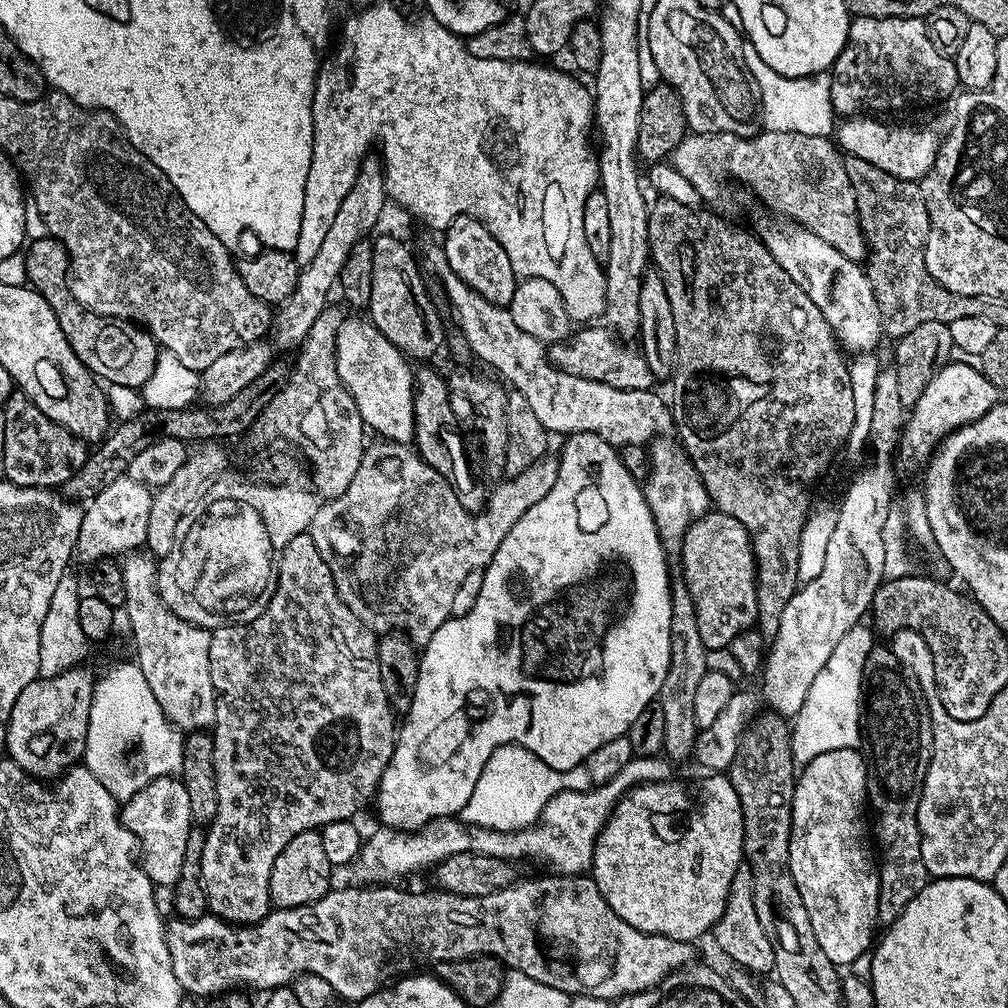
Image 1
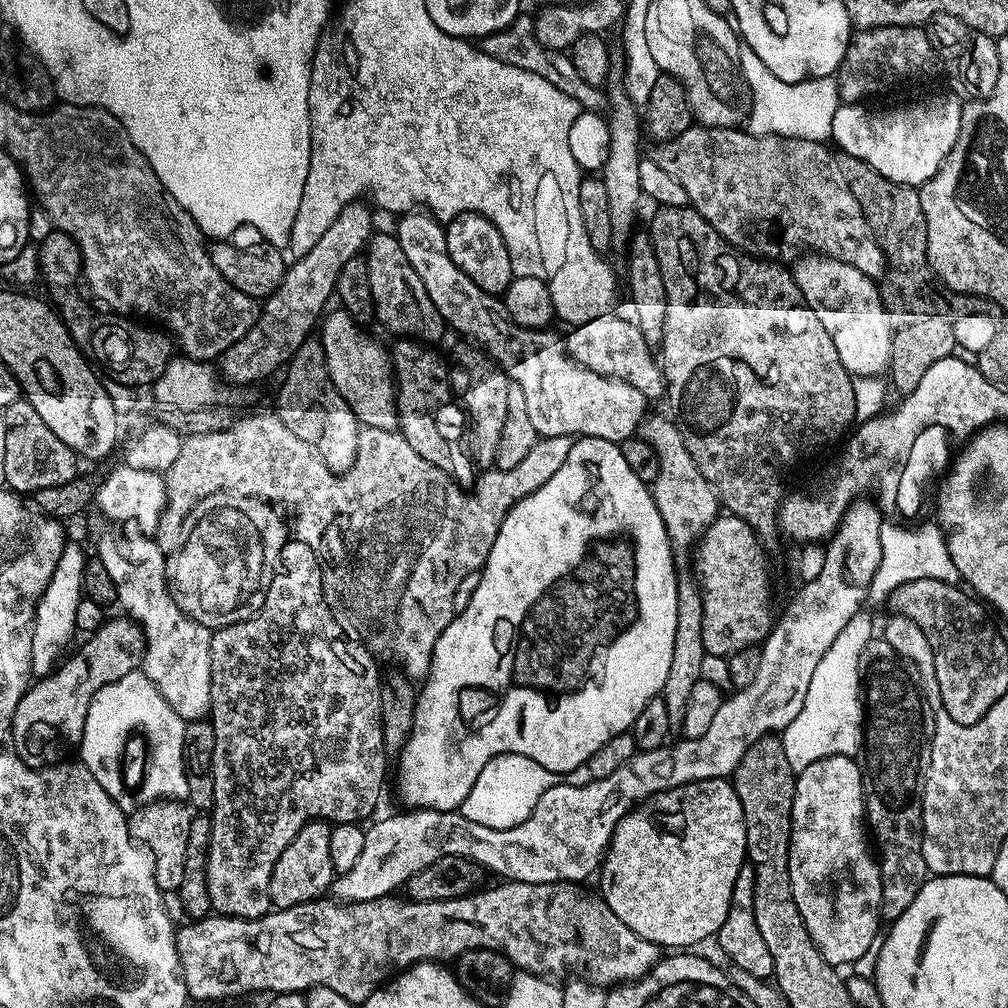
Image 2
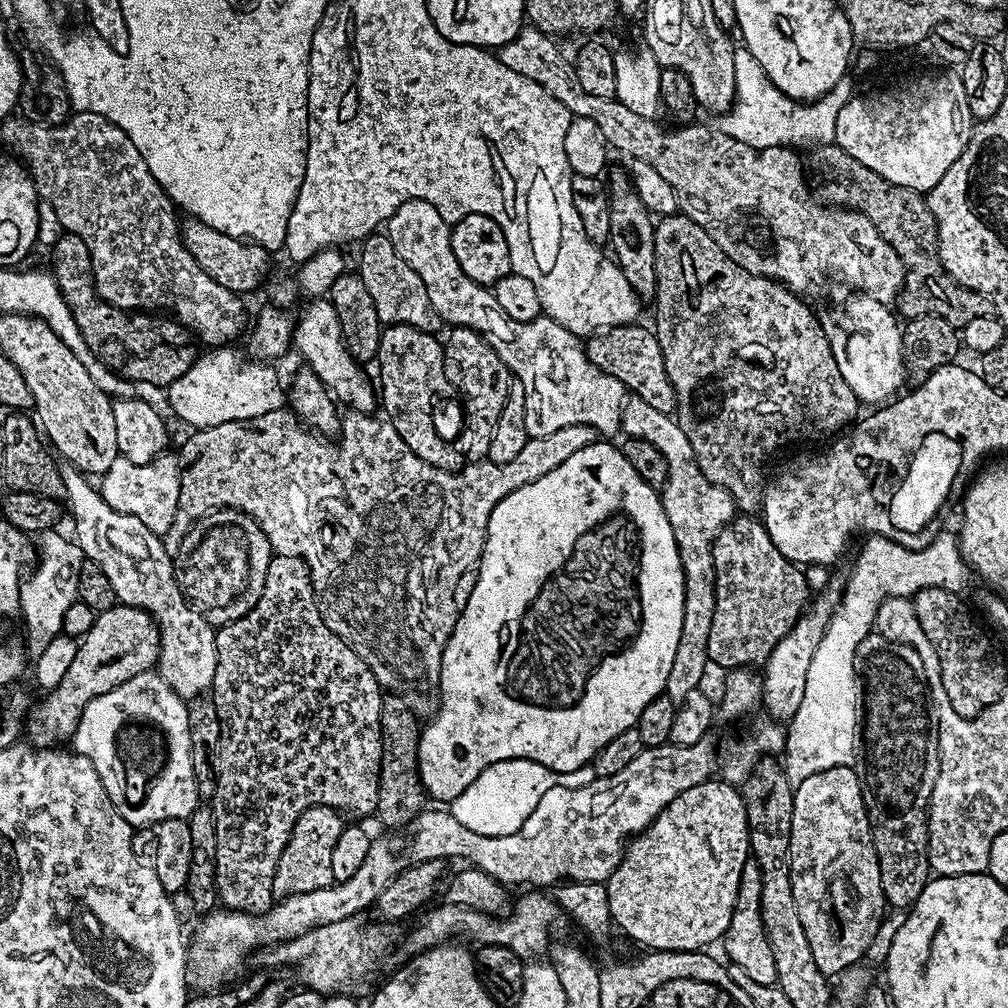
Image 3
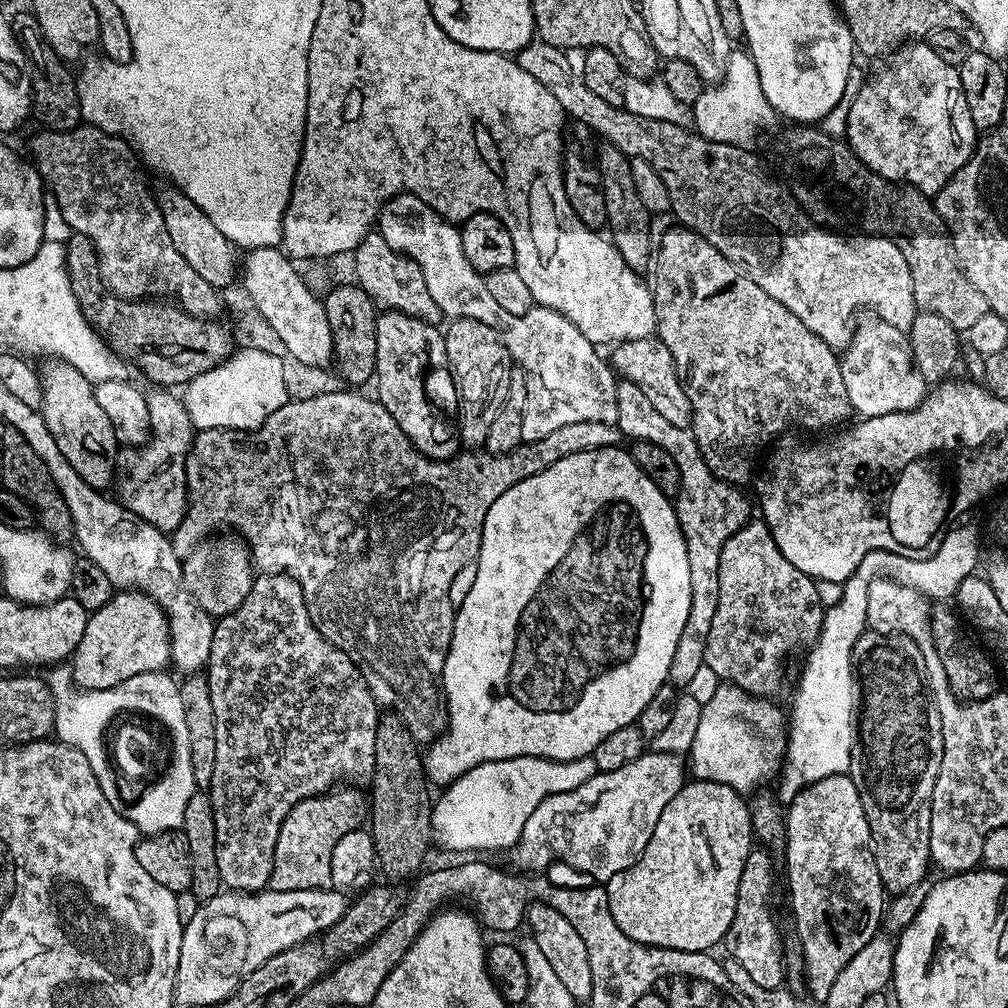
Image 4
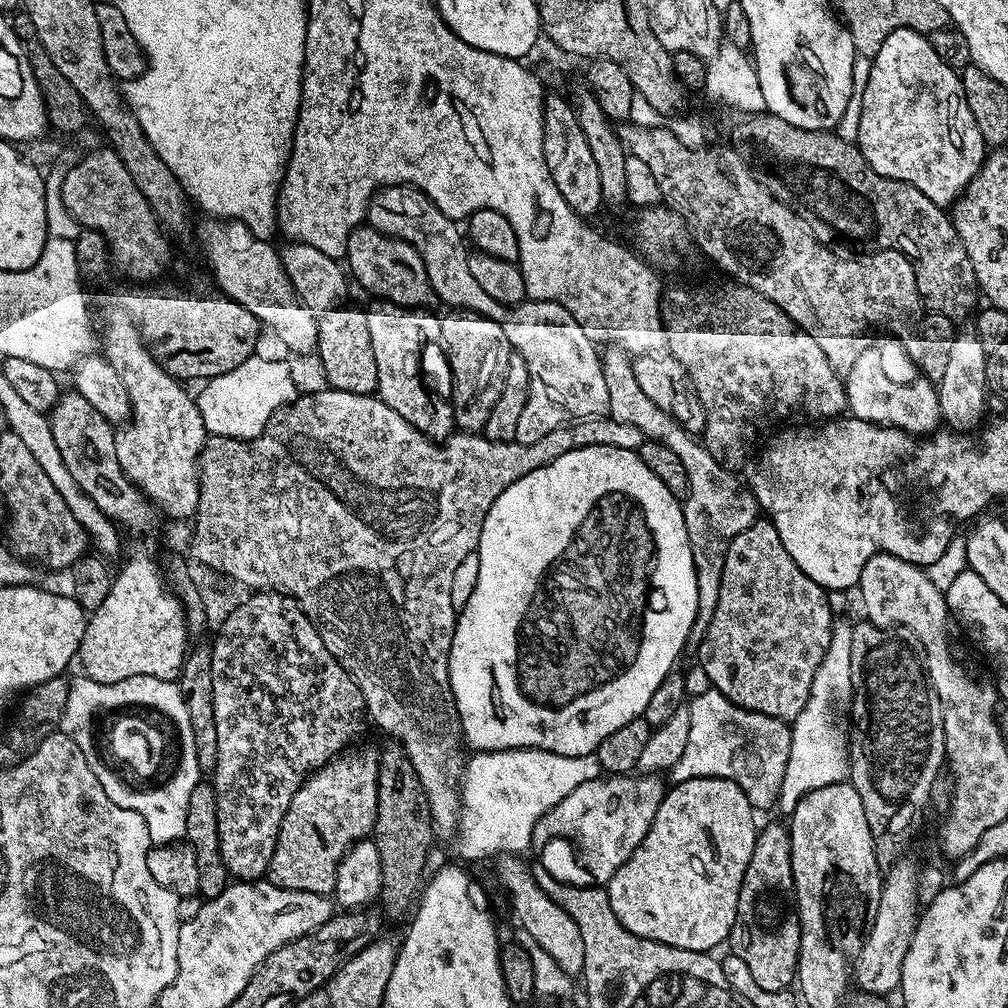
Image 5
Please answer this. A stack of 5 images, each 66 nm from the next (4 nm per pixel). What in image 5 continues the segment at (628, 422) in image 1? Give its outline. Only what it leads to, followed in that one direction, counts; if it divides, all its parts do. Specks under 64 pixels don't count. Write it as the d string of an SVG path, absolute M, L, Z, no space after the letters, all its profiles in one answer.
M390 184L381 187L366 205L366 224L367 227L378 230L382 234L404 240L407 244L412 244L414 250L418 250L426 266L426 274L430 278L430 286L434 286L436 299L441 305L448 304L444 306L452 310L481 312L494 322L498 322L502 330L506 330L506 338L512 343L513 353L523 358L528 367L528 397L526 406L522 409L522 415L518 417L515 443L533 444L546 438L550 430L558 430L564 424L607 413L610 394L606 390L606 374L602 374L602 356L598 348L596 352L595 346L592 345L591 338L593 337L589 329L579 324L562 305L552 300L528 298L522 304L511 306L494 302L494 298L490 298L490 294L486 294L486 290L482 290L482 286L474 282L474 274L470 274L468 265L470 252L462 239L461 229L459 232L456 229L459 227L454 221L446 214L442 214L438 206L434 206L434 202L429 200L424 192L419 192L417 188L407 184Z

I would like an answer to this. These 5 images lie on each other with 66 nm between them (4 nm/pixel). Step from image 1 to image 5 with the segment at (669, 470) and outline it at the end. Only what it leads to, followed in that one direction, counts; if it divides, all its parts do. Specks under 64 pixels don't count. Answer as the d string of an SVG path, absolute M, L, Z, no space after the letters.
M619 346L603 349L602 374L606 374L606 390L610 394L607 415L623 424L638 426L638 430L642 430L647 439L657 440L674 450L686 468L688 495L682 500L682 507L698 582L698 614L688 635L687 647L696 650L703 642L710 626L710 618L714 618L714 610L718 606L718 562L723 561L728 552L728 544L734 542L734 538L738 538L742 530L746 530L758 519L756 495L742 483L741 477L740 480L736 477L735 471L719 464L693 433L686 431L673 416L654 406L654 402L646 398L642 386L638 386L638 378L634 378L632 362L633 357Z

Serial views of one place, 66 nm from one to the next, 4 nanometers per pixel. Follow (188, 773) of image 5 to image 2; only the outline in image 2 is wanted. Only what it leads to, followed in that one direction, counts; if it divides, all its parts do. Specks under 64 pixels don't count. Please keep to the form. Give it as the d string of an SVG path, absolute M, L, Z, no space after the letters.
M143 670L131 672L118 678L118 682L110 682L106 686L102 686L102 690L98 690L98 694L94 694L94 698L90 702L90 710L86 714L84 733L78 745L79 759L88 767L90 774L94 774L94 778L98 778L98 786L102 786L102 790L106 790L106 794L110 794L110 798L114 798L116 805L125 814L128 814L126 798L124 798L122 784L120 784L120 752L122 752L126 730L130 730L132 726L142 726L142 728L146 728L150 742L152 742L152 766L150 766L148 784L146 784L146 792L150 794L150 804L153 804L155 800L183 801L188 794L188 769L184 762L185 723L181 716L174 714L174 710L170 710L170 702L166 702L166 698L162 698L162 694L156 689L154 682L150 682L150 678L146 678Z

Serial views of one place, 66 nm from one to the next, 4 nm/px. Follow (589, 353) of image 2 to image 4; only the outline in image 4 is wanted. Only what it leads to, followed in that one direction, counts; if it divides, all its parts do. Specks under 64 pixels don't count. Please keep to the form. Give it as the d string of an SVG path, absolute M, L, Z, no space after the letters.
M655 335L637 340L621 340L611 349L610 363L617 377L634 382L646 398L650 398L654 410L666 418L666 422L674 422L674 426L691 429L692 407L686 398L686 390L678 378L678 370L674 366L674 358L670 350Z

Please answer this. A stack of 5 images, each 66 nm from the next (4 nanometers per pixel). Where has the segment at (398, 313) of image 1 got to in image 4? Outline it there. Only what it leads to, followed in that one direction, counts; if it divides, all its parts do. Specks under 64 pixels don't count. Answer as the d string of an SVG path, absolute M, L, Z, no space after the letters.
M379 231L369 232L368 237L356 248L354 259L356 259L355 283L359 284L362 290L366 290L366 294L370 294L377 309L410 314L427 324L441 323L440 307L438 302L434 302L430 290L426 290L426 278L422 278L418 262L394 250L394 246L390 246L390 242L386 242L386 238L382 238Z

